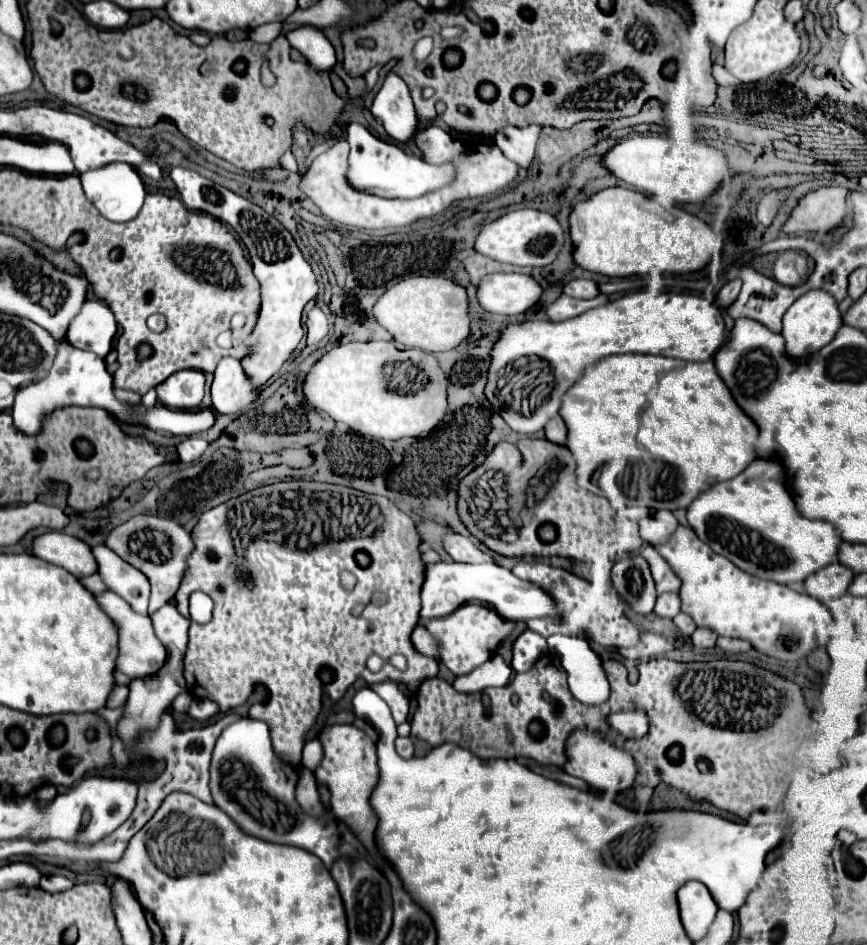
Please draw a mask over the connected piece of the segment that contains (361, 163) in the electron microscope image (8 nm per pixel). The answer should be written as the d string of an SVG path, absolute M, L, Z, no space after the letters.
M360 123L348 125L348 183L356 191L366 191L368 195L382 195L384 199L414 199L424 195L426 191L434 191L446 185L454 177L452 165L428 165L416 155L404 153L400 147L392 143L380 141L370 129Z

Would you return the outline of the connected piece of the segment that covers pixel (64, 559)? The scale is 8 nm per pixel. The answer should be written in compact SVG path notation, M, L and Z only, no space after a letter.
M48 531L34 537L32 555L70 571L78 579L96 573L96 561L90 547L84 541L60 531Z

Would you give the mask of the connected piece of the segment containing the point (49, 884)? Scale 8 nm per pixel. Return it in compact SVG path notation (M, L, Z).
M43 875L40 879L39 887L50 893L56 893L60 891L65 891L74 886L74 883L65 876Z

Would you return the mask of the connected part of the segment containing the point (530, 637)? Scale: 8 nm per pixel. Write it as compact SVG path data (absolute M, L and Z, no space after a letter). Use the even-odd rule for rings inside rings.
M524 631L514 643L514 657L512 657L514 671L516 673L528 671L542 653L546 653L546 639L534 631Z

